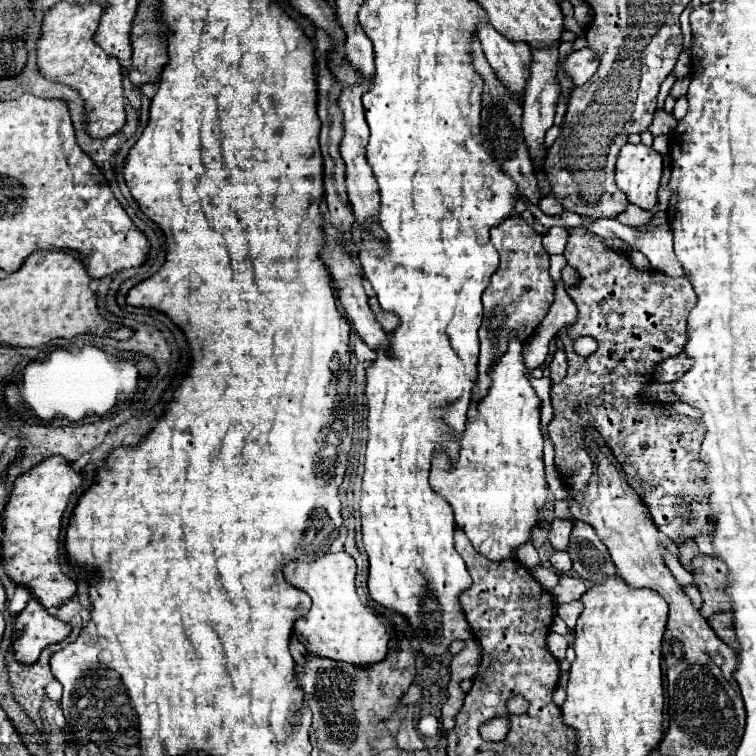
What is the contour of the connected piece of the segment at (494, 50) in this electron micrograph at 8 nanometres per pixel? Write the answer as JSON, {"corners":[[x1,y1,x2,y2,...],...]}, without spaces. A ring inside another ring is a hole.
{"corners":[[488,21,478,25,476,35,496,75,502,77,502,81,506,81,506,87,522,95,530,71,530,45,506,39]]}

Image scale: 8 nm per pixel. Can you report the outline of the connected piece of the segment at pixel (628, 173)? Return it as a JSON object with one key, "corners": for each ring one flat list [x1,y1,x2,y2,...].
{"corners":[[626,143,616,161,616,185,626,193,628,201,640,209,652,209,658,203,658,187,662,177,662,155,642,143]]}

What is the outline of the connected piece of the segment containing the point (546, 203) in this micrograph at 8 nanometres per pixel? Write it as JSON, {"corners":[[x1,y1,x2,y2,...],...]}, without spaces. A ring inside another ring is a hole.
{"corners":[[552,195,542,197,542,201,540,201,540,209,542,209,542,213,546,213,546,215,560,215,560,213,564,211,564,207,562,207]]}

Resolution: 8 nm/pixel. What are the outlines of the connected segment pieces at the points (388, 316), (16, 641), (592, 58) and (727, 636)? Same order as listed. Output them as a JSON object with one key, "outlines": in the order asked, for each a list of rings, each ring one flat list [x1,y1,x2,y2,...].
{"outlines":[[[370,297,370,299,368,299,368,303,370,303,370,309,372,309,374,317,376,317,376,319,378,319,378,323,384,327,384,331,386,331,386,333,394,331,394,329,396,329,396,325,398,325,398,317,396,317,394,313,382,313,382,309,380,309,380,305,378,305,378,299,376,299,376,297]],[[30,599,24,611,16,617,14,625,16,635,12,639,12,645,18,661,28,665,34,663,44,647,64,641,70,631,72,627,68,623,52,617,38,599]],[[584,47,580,51,572,51,570,55,566,55,566,59,560,65,562,65,562,71,566,73,566,77,570,77,574,81,574,85,580,87,598,69,598,59,590,49]],[[714,613,712,619,708,619,710,627,714,629,714,633,732,649,738,649,738,641,734,637,734,629,732,629,732,615,730,613]]]}

